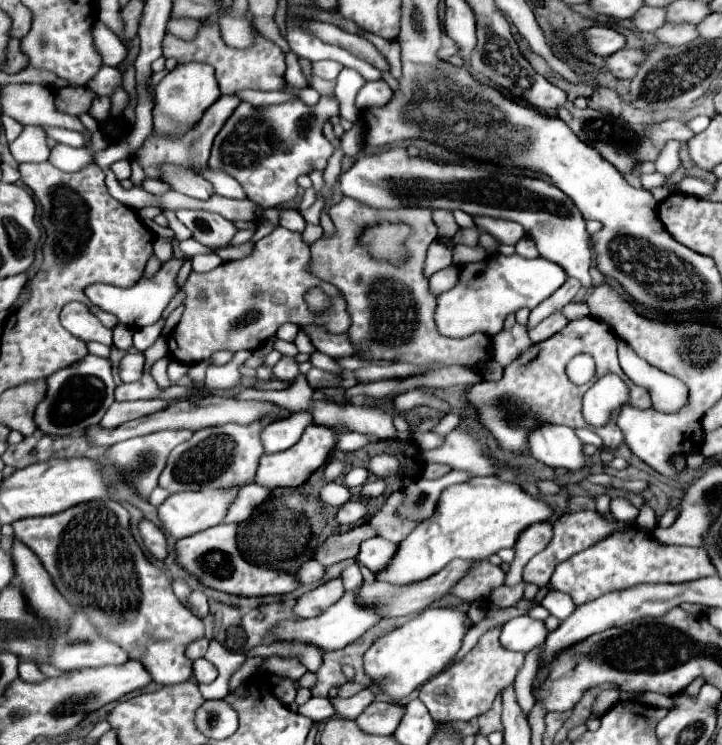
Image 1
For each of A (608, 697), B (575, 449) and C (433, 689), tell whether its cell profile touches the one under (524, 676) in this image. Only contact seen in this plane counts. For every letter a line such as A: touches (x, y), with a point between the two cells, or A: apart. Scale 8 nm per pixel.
A: apart
B: apart
C: touches (520, 668)

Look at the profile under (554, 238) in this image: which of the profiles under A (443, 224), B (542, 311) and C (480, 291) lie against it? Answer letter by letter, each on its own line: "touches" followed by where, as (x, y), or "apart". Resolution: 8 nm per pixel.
A: touches (443, 209)
B: touches (577, 278)
C: touches (554, 263)

